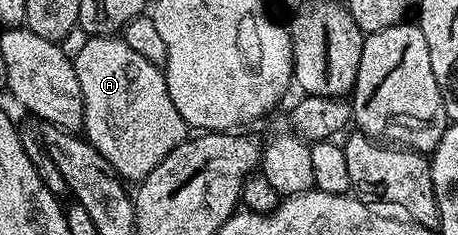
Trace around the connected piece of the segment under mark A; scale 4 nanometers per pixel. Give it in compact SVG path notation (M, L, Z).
M93 35L83 40L80 52L74 55L78 85L82 85L84 98L83 134L89 143L106 157L109 165L116 170L121 180L136 179L142 181L178 144L189 138L190 128L185 123L182 113L174 109L174 101L170 101L168 83L164 79L161 68L156 67L146 57L134 53L123 38L106 35Z

